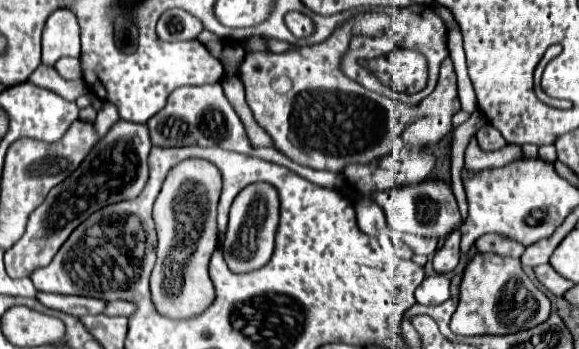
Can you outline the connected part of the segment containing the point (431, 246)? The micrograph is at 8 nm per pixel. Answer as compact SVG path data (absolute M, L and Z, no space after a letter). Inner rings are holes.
M405 236L407 246L415 252L415 254L423 254L423 256L431 256L437 250L437 240L429 240L429 238L419 238L419 236Z

